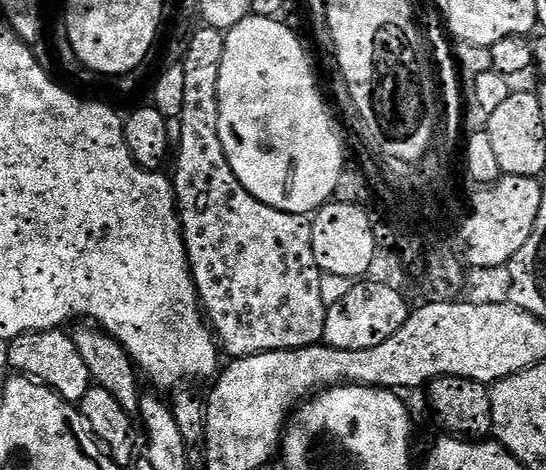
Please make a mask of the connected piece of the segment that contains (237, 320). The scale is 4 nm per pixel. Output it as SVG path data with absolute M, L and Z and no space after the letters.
M181 119L179 125L181 126L181 140L178 143L176 140L175 143L177 172L172 172L171 175L177 205L177 218L181 224L181 238L185 241L185 254L189 257L189 272L193 274L193 284L197 286L197 297L212 330L215 332L215 339L220 350L224 354L226 351L230 360L235 360L259 353L294 351L304 347L318 346L325 337L325 312L327 308L321 292L321 276L323 273L315 261L312 222L306 216L292 215L259 201L241 184L240 174L231 169L231 165L225 156L225 150L217 132L217 123L208 123L206 119L199 119L199 121Z

